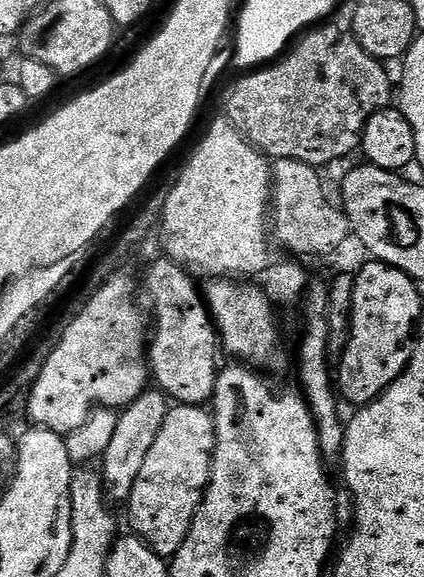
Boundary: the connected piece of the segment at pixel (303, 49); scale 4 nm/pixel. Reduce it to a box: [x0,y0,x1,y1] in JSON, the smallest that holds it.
[226,28,394,170]

